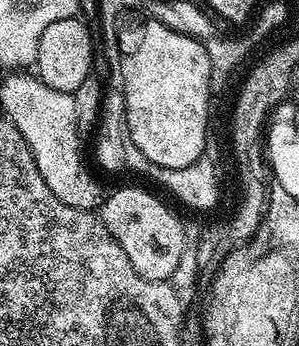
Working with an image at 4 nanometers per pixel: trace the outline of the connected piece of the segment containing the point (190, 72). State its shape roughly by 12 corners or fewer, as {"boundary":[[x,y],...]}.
{"boundary":[[122,31],[125,128],[156,165],[206,151],[203,40]]}

